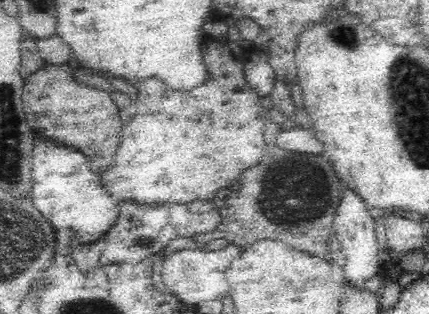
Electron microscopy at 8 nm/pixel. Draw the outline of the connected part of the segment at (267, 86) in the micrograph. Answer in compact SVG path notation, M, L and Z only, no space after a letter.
M258 50L249 51L244 72L248 84L260 98L266 98L274 92L274 86L278 81L274 69L265 61L262 53Z

